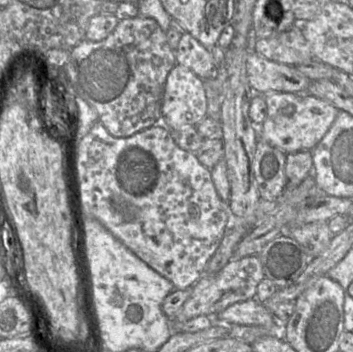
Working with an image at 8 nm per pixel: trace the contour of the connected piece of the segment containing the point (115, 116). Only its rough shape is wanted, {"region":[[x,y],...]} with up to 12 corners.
{"region":[[152,18],[83,39],[63,68],[114,137],[161,123],[174,51]]}

